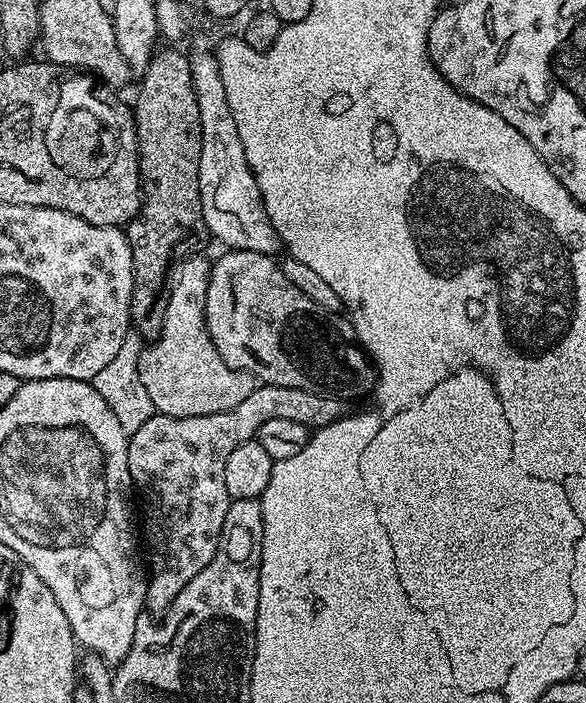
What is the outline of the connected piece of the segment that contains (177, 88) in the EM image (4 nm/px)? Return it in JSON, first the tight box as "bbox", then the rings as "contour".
{"bbox":[126,46,208,338],"contour":[[[176,46],[164,47],[153,55],[144,69],[136,108],[134,104],[142,203],[136,217],[128,221],[126,231],[132,251],[132,273],[136,279],[132,287],[132,324],[144,338],[155,338],[162,330],[164,313],[161,305],[156,305],[156,299],[160,291],[161,296],[165,291],[174,261],[189,251],[188,244],[196,244],[208,236],[198,190],[202,121],[198,119],[198,98],[194,94],[190,62]]]}

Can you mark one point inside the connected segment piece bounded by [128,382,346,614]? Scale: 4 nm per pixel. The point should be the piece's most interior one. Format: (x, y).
(177, 465)

